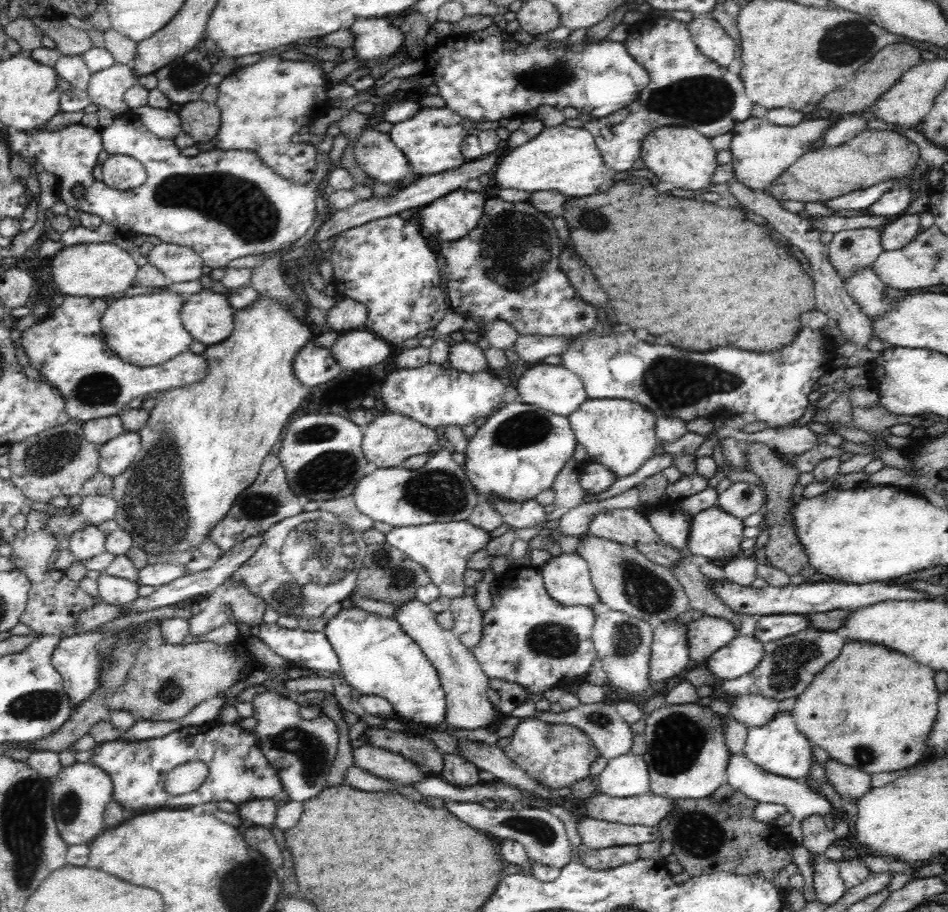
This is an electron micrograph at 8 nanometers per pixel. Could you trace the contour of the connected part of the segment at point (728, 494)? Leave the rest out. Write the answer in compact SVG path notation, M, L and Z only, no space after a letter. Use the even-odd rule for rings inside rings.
M734 482L719 494L716 505L736 515L736 518L743 519L762 511L762 506L766 502L767 494L762 487L747 482Z

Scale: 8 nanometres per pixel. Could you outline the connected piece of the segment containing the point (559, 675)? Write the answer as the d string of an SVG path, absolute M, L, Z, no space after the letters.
M519 567L520 570L514 570L514 576L508 577L504 580L501 588L497 590L493 595L493 604L488 610L482 614L482 638L480 642L471 648L476 661L482 666L482 671L488 678L500 678L502 680L516 682L528 689L530 693L535 695L538 692L544 692L552 687L563 687L566 688L569 685L575 685L580 681L583 681L590 666L594 663L594 660L598 657L595 646L593 645L593 626L595 623L595 612L590 607L586 606L563 606L560 605L556 600L553 600L548 592L546 591L545 585L543 584L542 573L533 568Z

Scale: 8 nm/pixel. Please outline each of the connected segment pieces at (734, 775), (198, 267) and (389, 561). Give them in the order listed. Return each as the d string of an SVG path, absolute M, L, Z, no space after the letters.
M730 752L731 758L728 760L728 783L734 790L742 792L746 796L757 800L758 803L780 803L787 811L793 814L793 823L788 827L790 838L796 841L796 844L802 844L803 833L801 832L800 822L810 814L829 815L834 817L834 804L824 797L822 793L815 792L804 782L798 783L795 778L786 778L780 775L772 774L761 769L754 764L744 754L734 754Z
M175 244L154 245L147 254L148 263L164 273L166 282L194 282L202 276L202 257L192 249Z
M388 542L372 544L366 548L366 557L362 562L362 568L357 576L356 588L353 594L362 598L372 599L392 604L396 607L410 603L415 597L418 588L431 584L424 567L413 562L402 551L397 550Z

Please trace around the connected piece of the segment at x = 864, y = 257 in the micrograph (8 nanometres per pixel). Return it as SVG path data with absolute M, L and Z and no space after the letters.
M878 227L840 230L829 243L828 260L842 280L855 270L872 267L883 251L882 229Z

